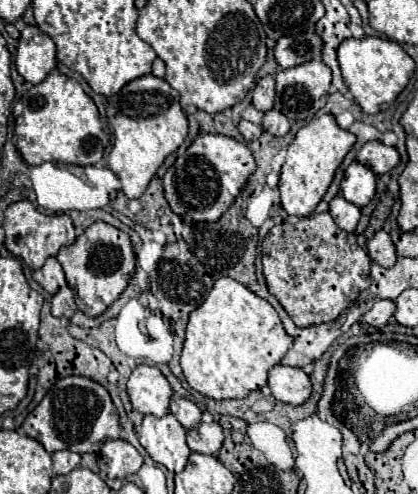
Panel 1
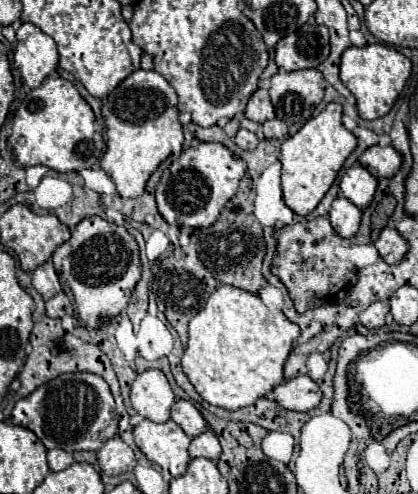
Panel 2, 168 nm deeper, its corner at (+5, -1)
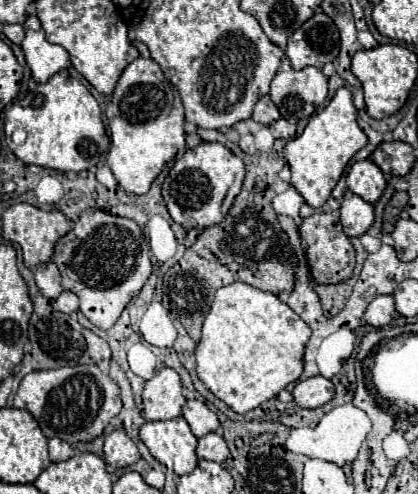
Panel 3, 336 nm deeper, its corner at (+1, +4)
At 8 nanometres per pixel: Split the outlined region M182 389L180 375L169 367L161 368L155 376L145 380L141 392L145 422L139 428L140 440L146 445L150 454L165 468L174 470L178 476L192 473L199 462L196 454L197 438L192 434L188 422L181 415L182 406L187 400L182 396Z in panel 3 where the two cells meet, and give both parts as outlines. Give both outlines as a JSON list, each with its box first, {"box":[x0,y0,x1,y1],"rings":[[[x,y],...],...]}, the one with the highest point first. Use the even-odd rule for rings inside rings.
[{"box":[141,367,186,421],"rings":[[[169,367],[161,368],[155,376],[145,380],[141,392],[145,421],[164,421],[178,418],[186,398],[182,396],[180,375]]]},{"box":[139,415,198,476],"rings":[[[182,415],[172,420],[145,421],[139,437],[150,454],[178,476],[192,473],[198,465],[197,438]]]}]

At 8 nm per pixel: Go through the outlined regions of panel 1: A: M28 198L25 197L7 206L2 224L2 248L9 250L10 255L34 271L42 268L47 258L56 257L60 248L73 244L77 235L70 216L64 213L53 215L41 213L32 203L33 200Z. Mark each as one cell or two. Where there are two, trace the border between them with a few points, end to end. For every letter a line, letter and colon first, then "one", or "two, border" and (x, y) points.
A: one

